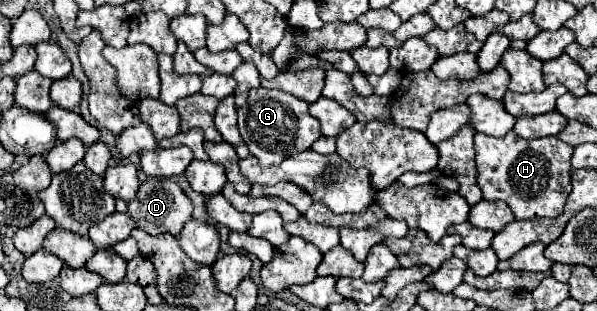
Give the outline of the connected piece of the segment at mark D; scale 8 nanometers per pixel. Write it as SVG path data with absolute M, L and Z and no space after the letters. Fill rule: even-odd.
M152 177L140 185L138 195L136 195L136 199L132 199L128 203L126 213L134 219L136 227L146 231L148 235L160 235L160 233L178 235L182 231L184 223L192 217L192 203L174 181L164 179L164 177Z

